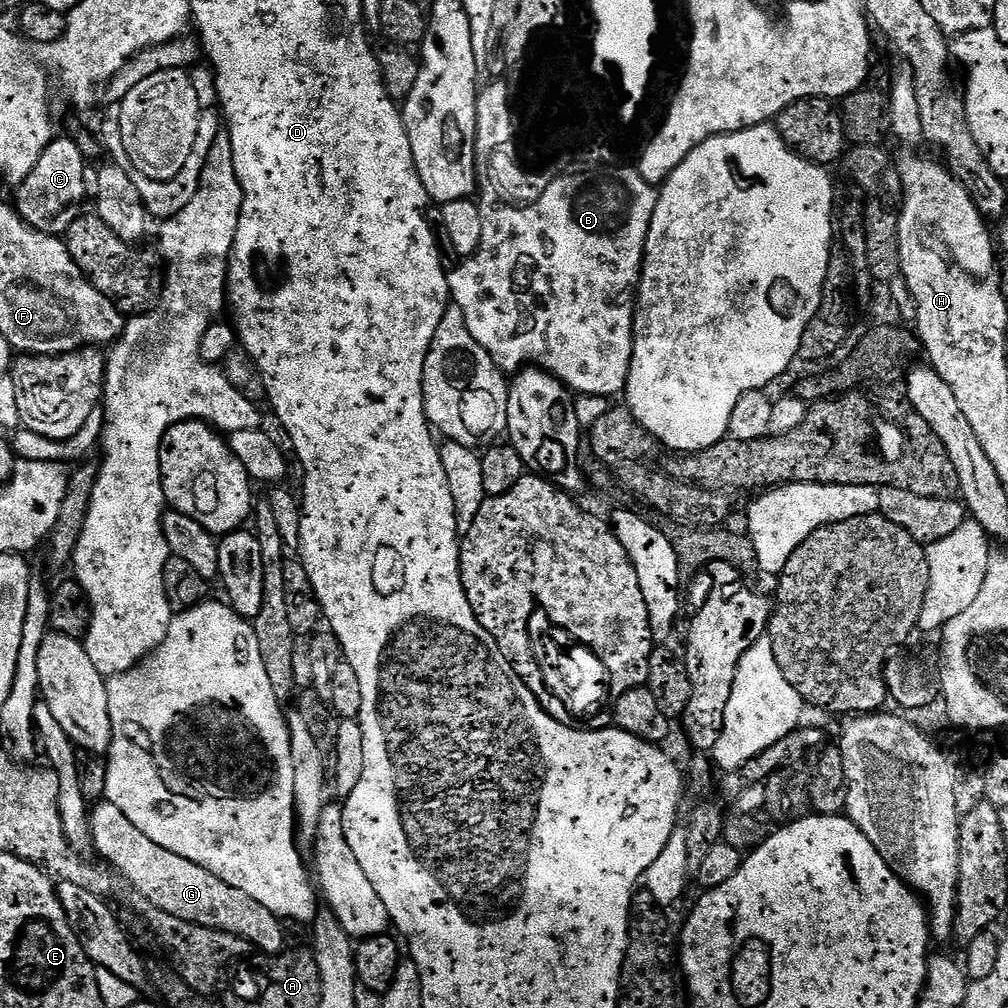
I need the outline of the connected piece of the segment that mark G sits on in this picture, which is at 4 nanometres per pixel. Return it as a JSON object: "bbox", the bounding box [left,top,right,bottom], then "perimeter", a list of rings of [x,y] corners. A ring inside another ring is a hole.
{"bbox":[88,802,285,954],"perimeter":[[[107,802],[93,804],[96,805],[92,808],[88,828],[92,831],[92,844],[97,852],[95,855],[103,863],[115,868],[127,880],[129,889],[142,894],[142,898],[146,898],[153,908],[198,926],[229,932],[247,940],[253,949],[272,952],[268,954],[285,951],[281,917],[266,910],[262,902],[254,902],[250,894],[234,890],[234,886],[222,882],[222,878],[210,874],[210,870],[190,862],[190,858],[162,850],[162,846],[158,846],[158,842],[150,842],[150,838],[146,838],[146,834],[142,834],[142,830],[138,830],[138,826],[134,826],[134,822],[130,822],[130,818],[118,810],[118,806]]]}

